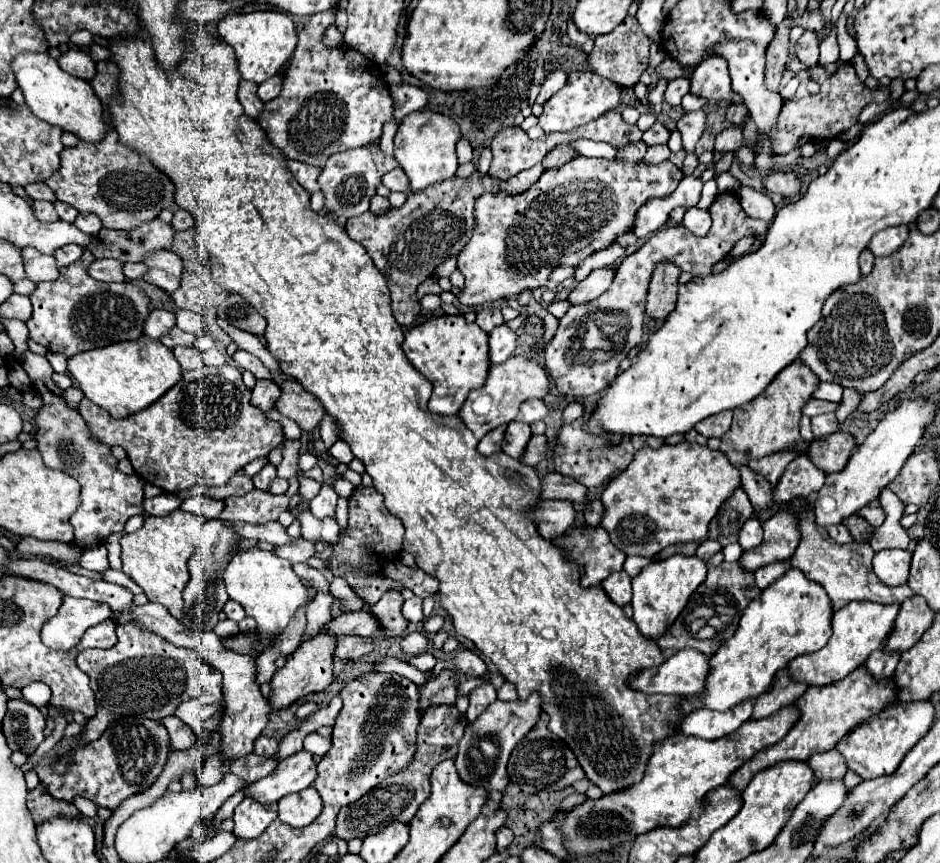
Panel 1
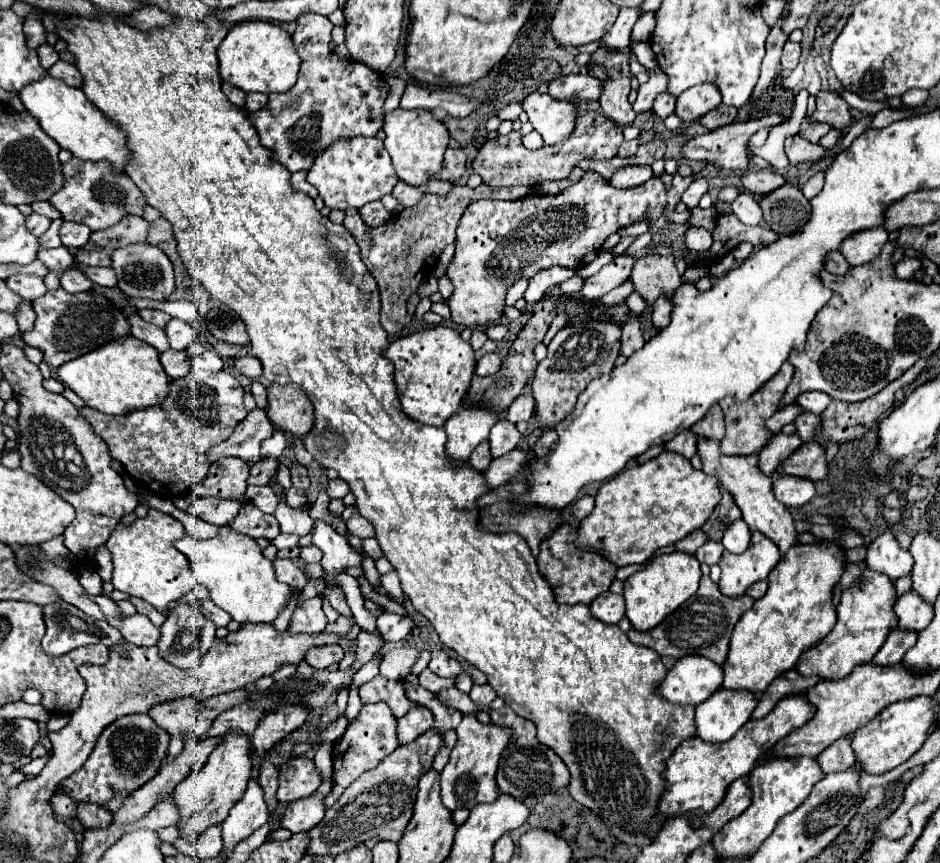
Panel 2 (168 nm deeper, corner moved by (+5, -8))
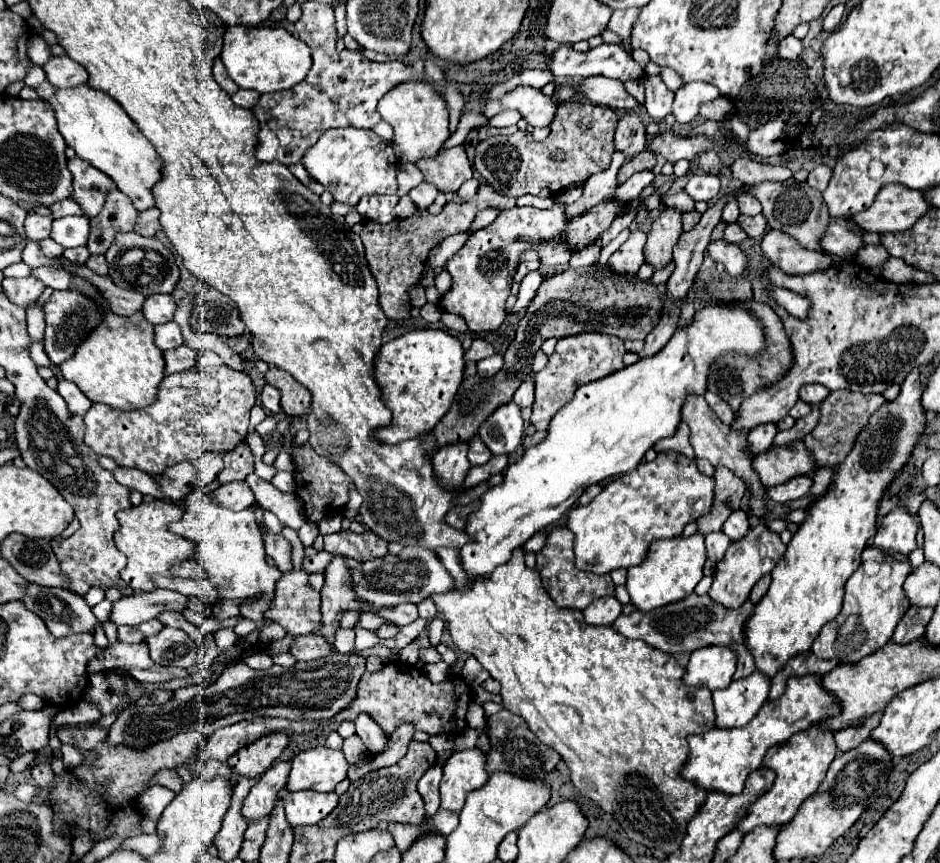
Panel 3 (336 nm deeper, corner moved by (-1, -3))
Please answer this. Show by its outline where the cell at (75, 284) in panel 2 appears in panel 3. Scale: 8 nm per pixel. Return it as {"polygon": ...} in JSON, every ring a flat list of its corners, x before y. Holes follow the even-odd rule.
{"polygon":[[36,267,32,271,32,275,36,279,40,279,44,285,52,287,52,289,70,289,74,275,66,273,66,271,58,271,54,267]]}

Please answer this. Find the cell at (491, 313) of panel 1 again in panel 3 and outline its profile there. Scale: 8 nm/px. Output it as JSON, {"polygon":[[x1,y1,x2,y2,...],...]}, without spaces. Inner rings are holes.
{"polygon":[[478,335,478,337,474,337,472,347,466,351,466,361,470,361,470,359,480,361,480,359,484,359,484,357,490,357,492,353,494,353,492,343,486,341,482,335]]}

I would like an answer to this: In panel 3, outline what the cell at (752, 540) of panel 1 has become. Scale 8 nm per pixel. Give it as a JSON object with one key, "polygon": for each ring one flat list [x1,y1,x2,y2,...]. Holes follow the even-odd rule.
{"polygon":[[736,511,732,513,726,523,722,525,722,531,732,539,732,541,740,541,742,537,746,537,746,533,750,531,748,525,748,515,744,511]]}

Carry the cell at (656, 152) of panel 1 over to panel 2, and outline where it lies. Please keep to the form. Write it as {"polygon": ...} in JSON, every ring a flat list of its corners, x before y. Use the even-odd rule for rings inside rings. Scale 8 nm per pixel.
{"polygon":[[630,166,612,176,612,186,614,188,636,188,644,184,646,180,652,178,652,168,650,166]]}

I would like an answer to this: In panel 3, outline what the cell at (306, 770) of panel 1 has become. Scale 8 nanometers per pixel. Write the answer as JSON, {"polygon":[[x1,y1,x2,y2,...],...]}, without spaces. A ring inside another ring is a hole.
{"polygon":[[314,747,298,753,292,759,288,775,288,791,334,791,334,787,346,777,348,761,342,751,328,747]]}

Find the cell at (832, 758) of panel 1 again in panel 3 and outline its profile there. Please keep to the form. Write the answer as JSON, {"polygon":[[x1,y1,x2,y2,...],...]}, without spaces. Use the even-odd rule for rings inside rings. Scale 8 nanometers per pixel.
{"polygon":[[874,713,872,717,860,721,860,723,854,725,854,727,836,731,836,733,834,733,836,747,838,747,842,753,846,753,846,751,850,751,850,749,856,749,862,741,866,741,866,739,870,737,870,731,880,723,880,717,882,717,882,713]]}

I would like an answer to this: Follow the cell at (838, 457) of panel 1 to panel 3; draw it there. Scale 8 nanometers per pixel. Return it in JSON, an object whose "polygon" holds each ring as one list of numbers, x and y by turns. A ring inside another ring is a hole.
{"polygon":[[804,441,790,443,788,447,770,447,766,453,760,453,754,459,754,469,758,471,766,487,780,485,802,473,792,471,814,471,814,455,806,449]]}

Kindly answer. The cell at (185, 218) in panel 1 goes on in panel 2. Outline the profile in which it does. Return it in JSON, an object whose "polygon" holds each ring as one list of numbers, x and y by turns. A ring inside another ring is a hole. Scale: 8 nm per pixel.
{"polygon":[[156,218,148,228,148,244,158,244,164,240,172,240,172,226,164,218]]}

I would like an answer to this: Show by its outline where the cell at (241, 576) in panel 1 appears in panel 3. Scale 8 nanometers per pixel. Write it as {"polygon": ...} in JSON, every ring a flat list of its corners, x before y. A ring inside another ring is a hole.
{"polygon":[[192,491,184,503,184,517,178,523,170,523,168,529,196,545,196,561,208,573,210,583,218,591,218,597,240,601,240,615,260,625,262,615,274,601,274,589,282,577,282,571,266,563,262,531,256,523,254,511,222,509,212,503,210,493,202,491]]}

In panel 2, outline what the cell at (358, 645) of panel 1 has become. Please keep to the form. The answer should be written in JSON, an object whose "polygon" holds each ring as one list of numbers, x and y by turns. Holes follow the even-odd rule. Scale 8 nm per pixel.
{"polygon":[[322,644,312,646,304,654,304,662,308,662,312,668,328,668,334,662,340,662,344,658,344,650,338,644]]}

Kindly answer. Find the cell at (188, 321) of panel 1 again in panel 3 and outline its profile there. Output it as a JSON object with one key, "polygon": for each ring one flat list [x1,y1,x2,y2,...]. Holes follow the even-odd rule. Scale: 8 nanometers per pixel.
{"polygon":[[170,321,170,323,164,323,164,325,154,327,154,333,156,333,156,345,162,351,176,349,176,347,180,347,184,343,182,329,180,329,180,325,176,321]]}

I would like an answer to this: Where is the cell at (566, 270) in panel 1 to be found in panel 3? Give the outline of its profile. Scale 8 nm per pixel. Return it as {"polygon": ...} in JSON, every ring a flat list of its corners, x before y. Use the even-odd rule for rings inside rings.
{"polygon":[[530,271,530,273,522,279,522,283,520,283,520,293,518,293,518,301,516,301,518,313,530,305,530,301,534,299,534,295,536,295,536,291,538,291,538,287,540,287,542,281,544,281,544,277,542,277,540,271]]}

